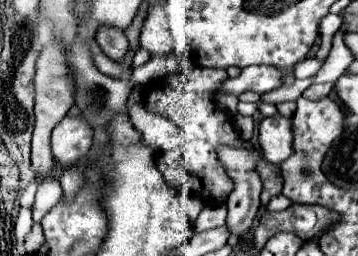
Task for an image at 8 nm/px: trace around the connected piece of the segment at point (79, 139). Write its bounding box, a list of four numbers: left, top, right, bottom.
[51,116,93,166]

